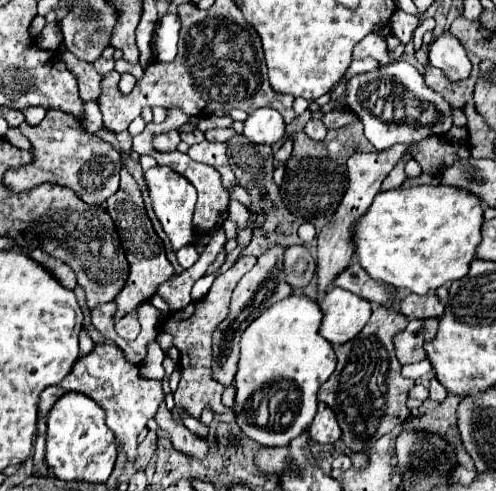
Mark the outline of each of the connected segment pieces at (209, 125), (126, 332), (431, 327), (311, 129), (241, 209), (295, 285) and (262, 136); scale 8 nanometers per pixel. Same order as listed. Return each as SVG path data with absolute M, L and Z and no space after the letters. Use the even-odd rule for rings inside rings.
M211 114L207 117L203 117L200 120L197 128L205 132L209 129L229 128L233 122L234 121L228 116L219 117L219 116L216 116L215 114Z
M136 309L130 313L130 317L124 317L116 323L116 331L124 339L136 339L138 329L140 329L140 323L138 323L138 311Z
M438 319L410 321L408 327L396 335L396 341L394 341L398 361L402 365L408 365L408 363L418 363L426 359L424 343L434 339L436 329L438 329Z
M310 119L310 121L306 123L306 127L304 127L304 133L306 133L310 139L314 139L314 141L324 141L324 137L326 137L326 127L324 127L322 121L318 121L318 119Z
M229 198L229 217L236 223L237 228L243 228L250 223L249 210L236 199Z
M294 245L284 251L284 273L292 291L304 289L316 271L316 261L304 245Z
M256 109L252 111L252 115L246 117L242 135L248 137L252 143L272 145L284 135L284 119L276 109Z

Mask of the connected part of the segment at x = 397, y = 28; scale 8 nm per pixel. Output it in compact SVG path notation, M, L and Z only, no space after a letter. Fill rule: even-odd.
M400 9L392 15L392 35L398 37L404 45L412 39L412 33L416 27L418 27L418 19L414 15L408 15Z

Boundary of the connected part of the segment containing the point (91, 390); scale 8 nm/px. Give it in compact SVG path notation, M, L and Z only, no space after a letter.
M96 345L86 357L76 361L74 369L68 373L68 377L64 377L64 381L42 391L40 405L38 405L40 415L46 415L52 409L52 405L64 393L70 393L70 391L88 395L106 411L106 425L114 431L116 439L122 443L122 447L128 455L128 461L136 461L136 457L138 457L138 451L136 451L138 441L136 439L138 439L140 431L146 427L148 419L156 415L160 401L164 401L162 383L140 377L138 367L132 365L130 361L126 361L122 349L118 349L116 345Z

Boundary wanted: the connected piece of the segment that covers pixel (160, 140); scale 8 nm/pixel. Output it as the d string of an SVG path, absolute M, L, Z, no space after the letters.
M168 131L168 133L156 135L152 139L152 147L156 151L174 151L178 143L180 143L180 133L178 131Z

